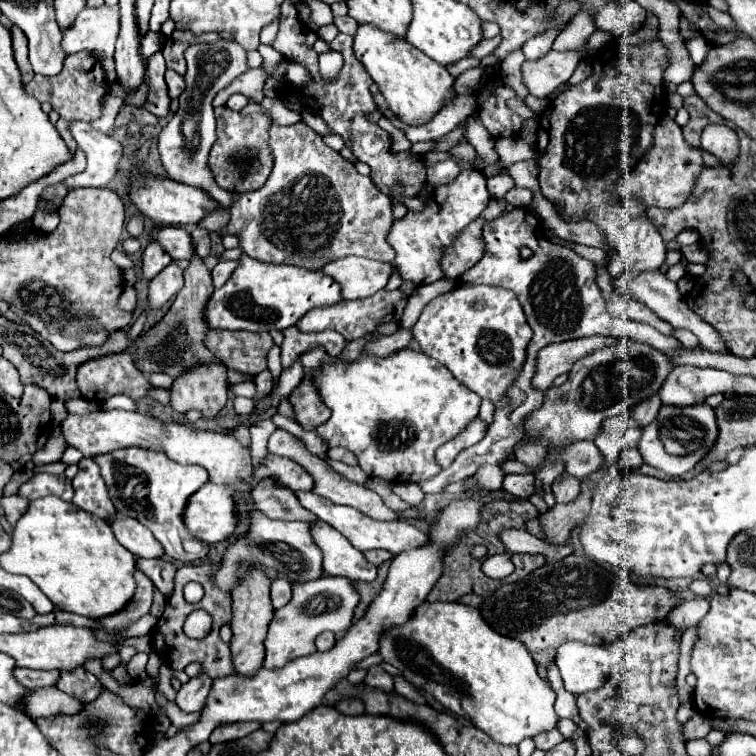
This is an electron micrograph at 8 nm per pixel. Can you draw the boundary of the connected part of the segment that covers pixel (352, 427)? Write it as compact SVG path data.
M404 348L388 358L360 354L360 358L352 364L342 360L336 364L324 364L322 370L314 376L314 382L320 388L324 404L328 404L332 410L328 422L318 426L316 432L328 442L330 448L342 446L354 452L358 466L370 478L376 476L394 484L420 482L438 474L440 468L436 466L434 452L448 440L456 438L478 416L478 402L482 402L478 394L472 394L472 390L468 390L462 382L456 382L456 378L440 362L410 348Z

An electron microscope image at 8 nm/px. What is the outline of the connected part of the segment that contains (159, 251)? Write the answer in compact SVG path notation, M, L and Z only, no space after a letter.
M152 242L152 244L144 250L142 260L144 260L142 272L144 272L144 276L146 276L148 280L152 280L160 270L164 270L164 268L172 262L170 254L164 252L164 248L160 246L160 242Z

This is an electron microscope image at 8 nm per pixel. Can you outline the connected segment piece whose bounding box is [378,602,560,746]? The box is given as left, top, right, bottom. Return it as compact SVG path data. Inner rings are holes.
M424 602L424 606L420 606L420 610L416 610L416 614L412 616L412 622L406 622L404 626L400 628L392 628L390 632L384 634L384 638L380 640L380 650L378 654L384 658L384 662L400 668L404 672L404 678L414 684L416 688L422 688L424 692L432 694L446 710L450 710L452 714L458 714L462 718L468 718L478 730L486 732L494 742L502 744L502 746L518 746L522 740L526 738L534 738L542 732L548 732L548 730L554 730L558 728L558 714L554 712L554 700L556 700L556 692L550 688L550 684L538 676L538 670L536 670L536 664L532 660L532 656L528 654L528 650L522 646L522 642L516 642L512 638L504 638L502 634L496 634L482 618L480 618L480 612L476 608L470 608L470 606L464 606L464 604L456 604L456 602Z

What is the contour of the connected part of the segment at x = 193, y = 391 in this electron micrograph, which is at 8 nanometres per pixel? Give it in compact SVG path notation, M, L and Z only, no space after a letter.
M202 364L180 374L170 386L170 406L176 412L200 410L204 418L214 418L228 402L228 374L222 364Z

